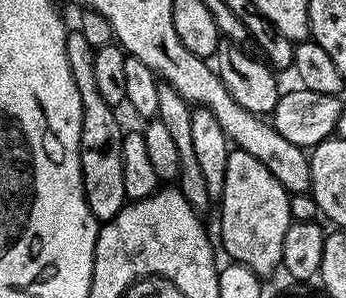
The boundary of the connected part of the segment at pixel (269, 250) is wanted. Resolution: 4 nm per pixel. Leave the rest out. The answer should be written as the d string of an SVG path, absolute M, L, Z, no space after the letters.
M237 148L231 149L228 169L224 171L224 192L220 199L222 219L218 222L222 229L222 246L231 263L247 266L263 280L269 279L269 274L279 273L284 252L284 232L288 232L292 221L289 212L290 197L280 180L276 180L276 176L272 176L272 172L268 172L268 168L256 160L256 156Z

